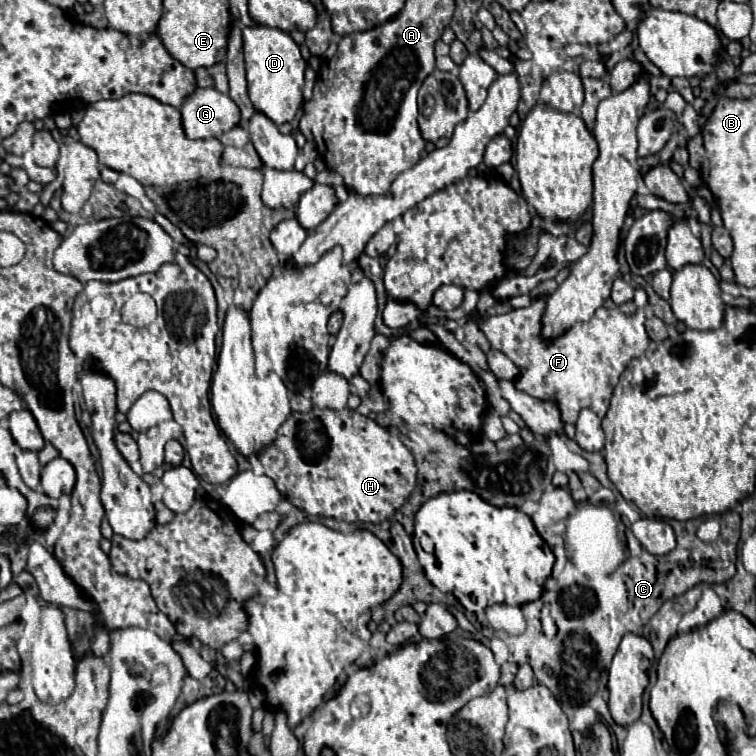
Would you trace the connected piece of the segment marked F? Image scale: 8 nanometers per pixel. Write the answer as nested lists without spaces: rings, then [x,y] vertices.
[[[536,299],[524,309],[486,317],[480,329],[492,349],[502,351],[518,369],[522,369],[514,379],[514,385],[520,391],[536,399],[556,401],[564,423],[576,423],[580,409],[592,409],[602,419],[610,407],[612,391],[618,385],[620,373],[626,369],[630,359],[640,357],[648,349],[650,339],[644,329],[644,309],[640,307],[636,313],[626,315],[618,309],[608,310],[602,306],[590,321],[574,325],[562,337],[550,341],[540,337],[542,311],[544,299]]]

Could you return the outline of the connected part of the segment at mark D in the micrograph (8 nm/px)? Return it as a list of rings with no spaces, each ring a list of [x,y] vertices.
[[[244,27],[244,59],[246,59],[246,79],[248,97],[256,113],[262,113],[274,125],[292,123],[302,105],[302,87],[306,61],[300,55],[296,41],[280,29],[272,27]]]

